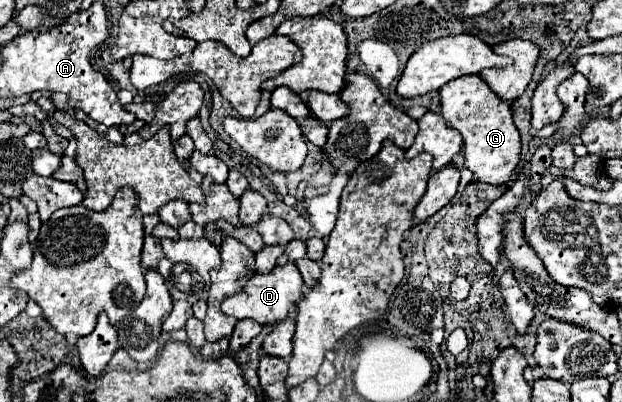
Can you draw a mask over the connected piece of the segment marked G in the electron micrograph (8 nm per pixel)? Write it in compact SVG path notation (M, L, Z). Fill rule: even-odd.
M462 76L440 88L446 124L464 136L466 168L486 184L506 184L520 162L520 134L512 120L510 104L498 98L480 76Z

